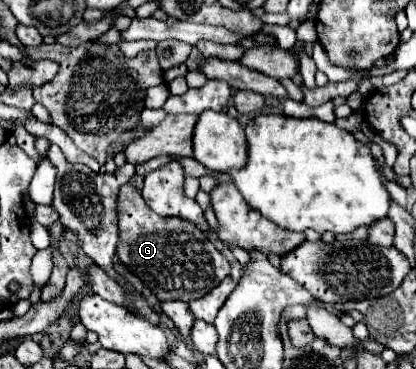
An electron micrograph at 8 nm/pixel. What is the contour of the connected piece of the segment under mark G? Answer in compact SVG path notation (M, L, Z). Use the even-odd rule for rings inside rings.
M135 174L131 182L121 186L117 196L117 216L119 216L119 244L117 256L121 264L127 266L159 300L197 300L209 290L221 284L229 274L227 258L215 248L203 232L181 218L161 218L155 214L141 196L143 176Z

